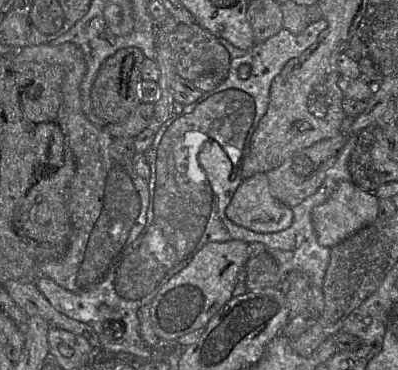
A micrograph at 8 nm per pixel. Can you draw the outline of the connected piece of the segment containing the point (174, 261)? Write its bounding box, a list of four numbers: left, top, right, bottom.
[34,19,356,327]

